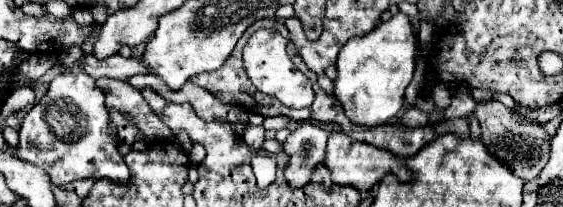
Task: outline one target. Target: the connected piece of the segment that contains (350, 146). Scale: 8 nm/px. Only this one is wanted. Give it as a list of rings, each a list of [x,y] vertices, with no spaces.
[[[332,130],[328,136],[328,152],[324,158],[324,166],[330,170],[334,184],[340,184],[340,186],[348,184],[348,186],[354,186],[358,190],[372,190],[374,184],[380,182],[382,176],[388,172],[394,172],[398,176],[398,180],[404,180],[404,182],[410,178],[408,176],[410,172],[404,166],[404,160],[400,156],[394,156],[386,150],[380,150],[380,148],[364,144],[364,142],[356,142],[340,130]]]

